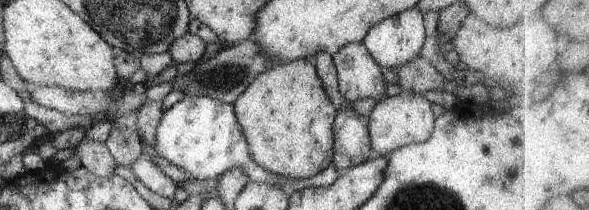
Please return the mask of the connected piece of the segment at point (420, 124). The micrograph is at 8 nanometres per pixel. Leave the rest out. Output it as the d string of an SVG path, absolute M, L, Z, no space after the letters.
M401 92L398 95L385 97L375 105L368 116L368 131L370 145L381 157L387 156L395 149L413 144L422 143L430 137L434 129L435 116L433 106L419 93Z

